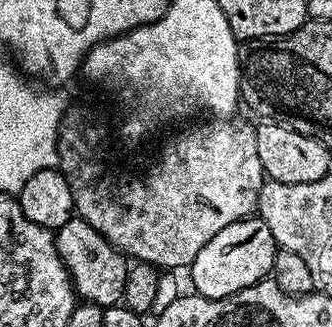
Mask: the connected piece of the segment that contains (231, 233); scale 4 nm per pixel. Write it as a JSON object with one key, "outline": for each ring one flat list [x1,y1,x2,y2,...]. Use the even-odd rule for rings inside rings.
{"outline":[[251,215,244,221,237,221,220,235,216,235,196,255,196,259,188,267,190,281,194,284,193,292,199,297,220,299,240,291,244,287,252,287,263,280,274,268,276,246,272,239,272,231,268,231,268,223]]}

